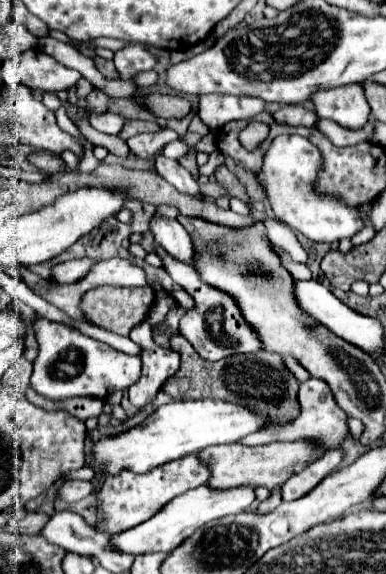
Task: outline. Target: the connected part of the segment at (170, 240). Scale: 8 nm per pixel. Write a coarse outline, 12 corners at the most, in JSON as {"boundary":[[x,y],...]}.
{"boundary":[[149,220],[149,232],[171,256],[191,262],[191,238],[177,220]]}

